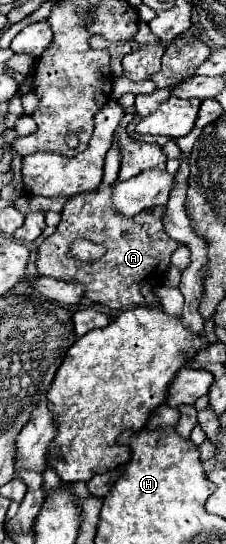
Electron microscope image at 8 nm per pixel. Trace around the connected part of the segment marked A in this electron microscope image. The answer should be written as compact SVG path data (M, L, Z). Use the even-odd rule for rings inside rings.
M102 182L96 192L68 198L56 232L48 236L38 248L36 270L40 276L82 284L86 298L90 298L94 304L108 306L110 310L158 304L158 296L154 294L154 290L160 286L170 266L172 252L182 246L182 242L174 242L164 232L164 212L164 207L157 206L143 210L136 216L122 216L112 206L112 186ZM74 238L104 242L108 252L102 260L94 264L74 262L68 256L68 246Z

